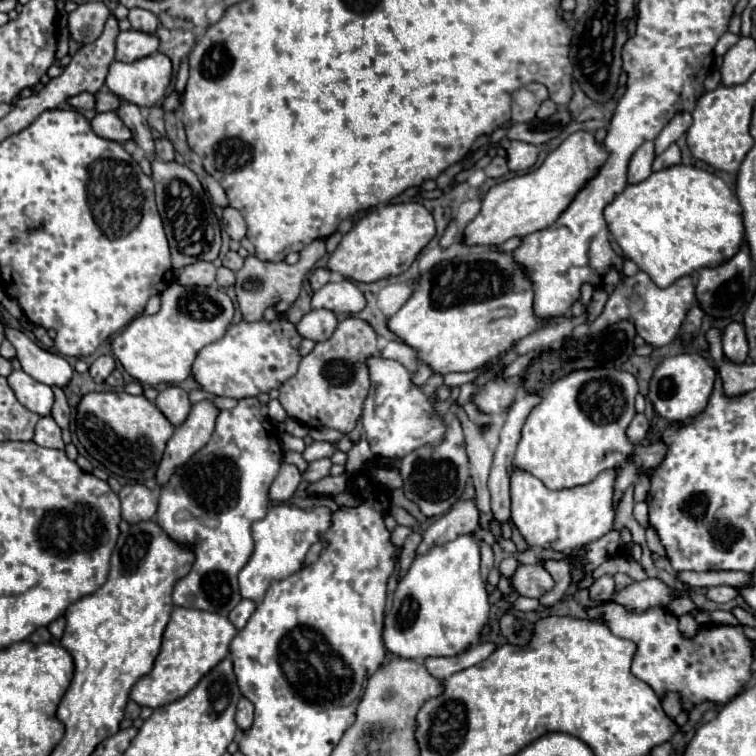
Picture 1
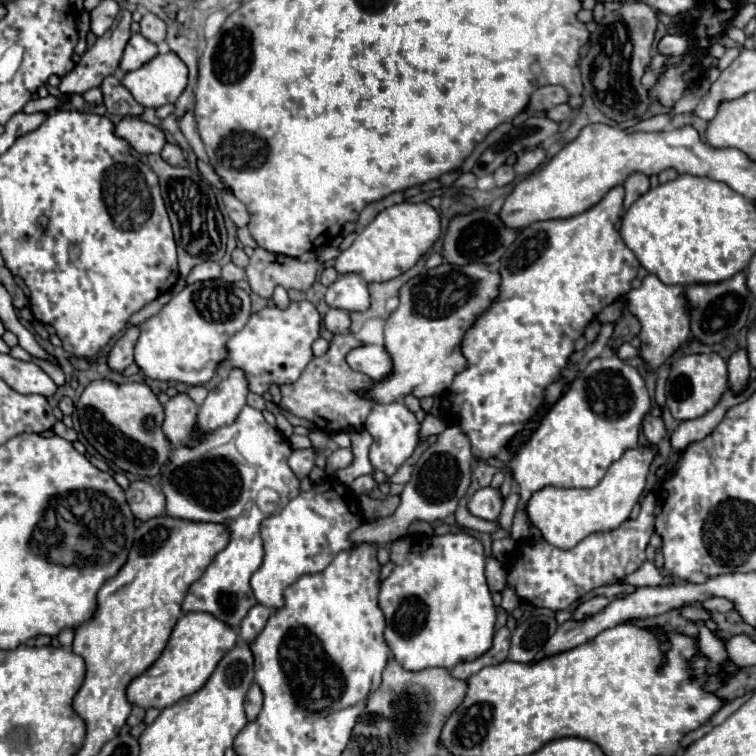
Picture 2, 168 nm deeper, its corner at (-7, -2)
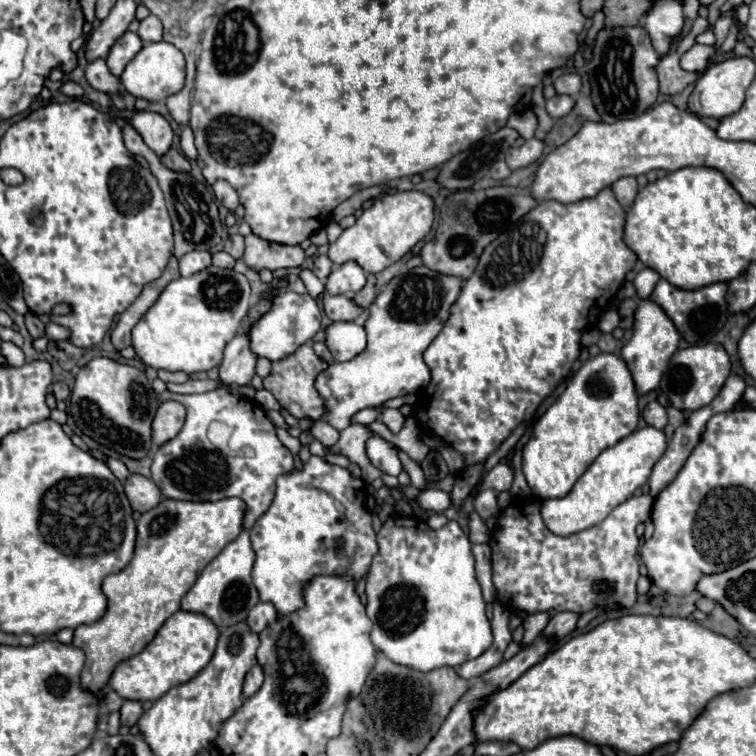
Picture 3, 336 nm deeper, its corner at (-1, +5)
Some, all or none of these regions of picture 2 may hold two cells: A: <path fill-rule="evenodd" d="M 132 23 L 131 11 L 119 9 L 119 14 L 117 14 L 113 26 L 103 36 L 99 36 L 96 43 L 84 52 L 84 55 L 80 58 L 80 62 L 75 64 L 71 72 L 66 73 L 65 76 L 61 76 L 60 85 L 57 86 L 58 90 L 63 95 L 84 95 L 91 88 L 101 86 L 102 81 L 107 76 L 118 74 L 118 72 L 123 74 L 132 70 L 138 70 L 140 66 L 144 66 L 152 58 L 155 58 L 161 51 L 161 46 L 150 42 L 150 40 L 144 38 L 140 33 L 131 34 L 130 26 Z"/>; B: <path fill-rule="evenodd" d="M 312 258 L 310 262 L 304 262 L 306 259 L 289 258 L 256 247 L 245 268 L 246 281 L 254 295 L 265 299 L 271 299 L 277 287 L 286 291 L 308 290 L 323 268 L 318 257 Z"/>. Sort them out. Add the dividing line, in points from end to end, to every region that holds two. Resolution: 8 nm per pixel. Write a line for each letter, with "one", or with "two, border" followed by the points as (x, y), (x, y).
A: two, border (131, 34), (125, 43), (118, 71)
B: one

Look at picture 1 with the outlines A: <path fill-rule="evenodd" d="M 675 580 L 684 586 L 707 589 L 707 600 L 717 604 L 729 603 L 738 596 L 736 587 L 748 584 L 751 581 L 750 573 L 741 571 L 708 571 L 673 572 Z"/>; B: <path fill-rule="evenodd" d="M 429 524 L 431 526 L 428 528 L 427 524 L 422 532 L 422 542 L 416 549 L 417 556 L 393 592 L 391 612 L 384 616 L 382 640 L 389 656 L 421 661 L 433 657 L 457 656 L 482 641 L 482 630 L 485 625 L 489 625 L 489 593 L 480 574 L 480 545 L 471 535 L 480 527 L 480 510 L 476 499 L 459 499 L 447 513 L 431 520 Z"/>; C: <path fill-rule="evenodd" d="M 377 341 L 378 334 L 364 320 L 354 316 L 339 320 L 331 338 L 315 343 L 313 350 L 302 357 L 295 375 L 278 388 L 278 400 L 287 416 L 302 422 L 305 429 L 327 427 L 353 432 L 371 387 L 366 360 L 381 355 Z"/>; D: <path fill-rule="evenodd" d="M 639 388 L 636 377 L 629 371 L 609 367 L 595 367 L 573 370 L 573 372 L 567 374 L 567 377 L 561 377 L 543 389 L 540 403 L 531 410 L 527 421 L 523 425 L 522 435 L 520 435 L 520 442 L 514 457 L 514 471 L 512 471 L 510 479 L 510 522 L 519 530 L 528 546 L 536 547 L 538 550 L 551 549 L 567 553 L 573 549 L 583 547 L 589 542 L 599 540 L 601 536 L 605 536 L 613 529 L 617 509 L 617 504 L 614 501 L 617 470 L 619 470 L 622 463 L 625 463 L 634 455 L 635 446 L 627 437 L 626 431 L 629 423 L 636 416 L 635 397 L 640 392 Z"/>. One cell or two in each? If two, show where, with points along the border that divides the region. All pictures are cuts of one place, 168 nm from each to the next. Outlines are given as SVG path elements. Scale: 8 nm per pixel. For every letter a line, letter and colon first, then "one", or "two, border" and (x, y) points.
A: two, border (735, 587), (732, 585), (713, 585), (706, 588)
B: two, border (470, 535), (468, 533), (459, 535), (442, 544), (434, 545), (424, 553), (417, 554)
C: one
D: two, border (514, 469), (531, 473), (551, 489), (587, 483), (603, 469), (613, 467), (616, 470)

